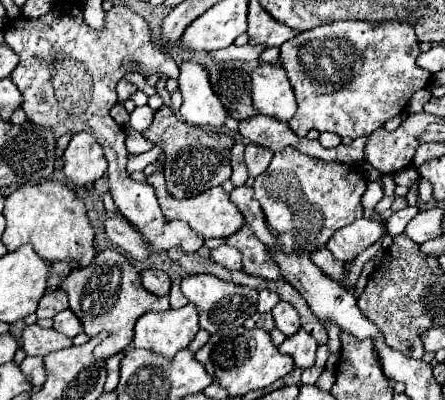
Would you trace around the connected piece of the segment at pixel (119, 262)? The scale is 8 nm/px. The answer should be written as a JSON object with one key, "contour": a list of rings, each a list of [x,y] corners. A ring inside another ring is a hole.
{"contour":[[[104,249],[96,255],[96,259],[82,269],[72,271],[62,283],[60,289],[68,293],[70,309],[78,315],[84,325],[84,331],[94,337],[100,331],[110,331],[112,335],[96,347],[96,357],[112,357],[118,351],[126,349],[132,343],[134,323],[146,311],[166,311],[170,307],[168,297],[152,295],[144,289],[138,269],[116,249]]]}

